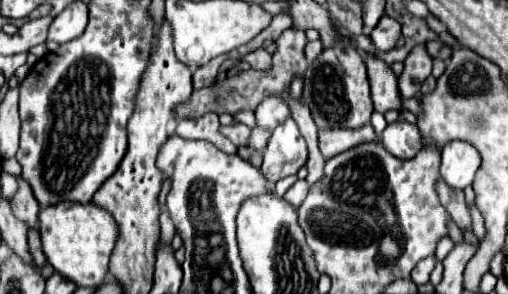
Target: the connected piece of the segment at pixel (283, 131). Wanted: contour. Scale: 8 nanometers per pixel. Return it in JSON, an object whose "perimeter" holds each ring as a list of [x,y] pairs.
{"perimeter":[[[288,118],[278,128],[274,128],[274,134],[264,150],[262,174],[266,180],[280,180],[296,175],[306,164],[307,156],[306,142],[298,132],[298,124]]]}

